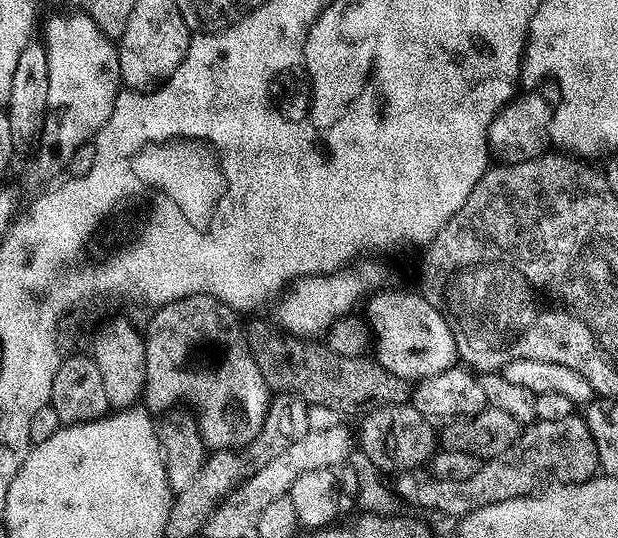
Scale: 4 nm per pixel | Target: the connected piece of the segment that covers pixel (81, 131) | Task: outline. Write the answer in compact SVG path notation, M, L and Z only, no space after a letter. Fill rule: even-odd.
M50 16L46 20L46 40L44 47L48 54L48 110L46 112L62 112L62 128L58 128L58 136L62 136L62 152L70 152L74 144L84 146L93 141L99 130L108 122L112 114L112 106L116 102L122 75L115 41L107 36L91 16Z

